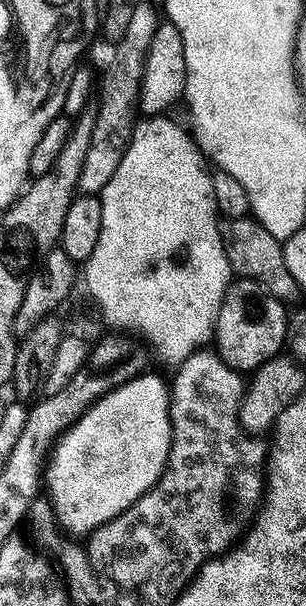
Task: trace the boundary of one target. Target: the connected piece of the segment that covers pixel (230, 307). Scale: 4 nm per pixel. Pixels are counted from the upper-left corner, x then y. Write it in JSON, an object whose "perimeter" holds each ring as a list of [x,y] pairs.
{"perimeter":[[[234,280],[230,284],[229,290],[225,292],[225,298],[219,307],[219,319],[217,320],[215,334],[215,352],[221,356],[221,361],[227,363],[230,369],[252,371],[263,363],[267,363],[267,359],[278,356],[287,345],[290,318],[287,313],[285,317],[285,309],[286,306],[278,297],[272,297],[267,290],[256,285],[254,281]]]}

